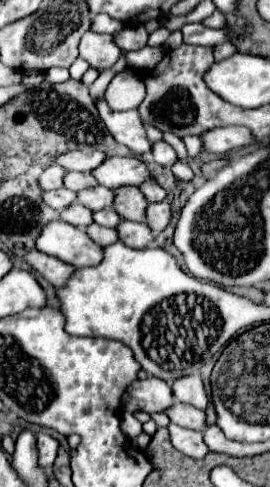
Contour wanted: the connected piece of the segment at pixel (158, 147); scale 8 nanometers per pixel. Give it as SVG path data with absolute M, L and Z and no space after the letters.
M157 141L153 143L153 149L151 149L151 155L153 159L159 163L159 165L173 165L177 161L177 153L175 149L167 143L167 141Z

